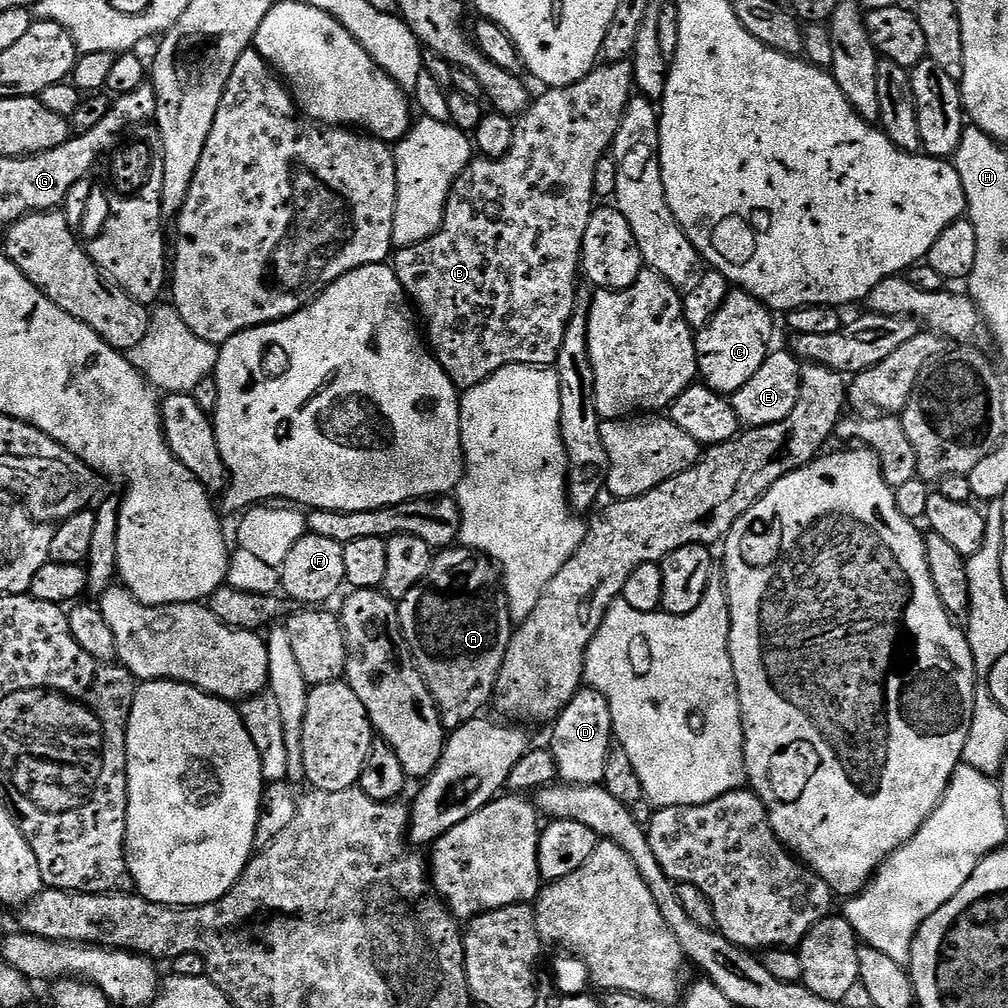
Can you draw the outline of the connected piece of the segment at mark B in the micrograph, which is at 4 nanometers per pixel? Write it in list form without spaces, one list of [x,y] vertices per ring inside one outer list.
[[[601,63],[586,74],[584,80],[574,82],[565,88],[548,88],[540,97],[533,99],[527,112],[516,120],[514,146],[501,160],[487,158],[473,159],[467,164],[457,180],[452,184],[452,192],[448,196],[448,205],[444,208],[444,221],[440,228],[430,238],[418,242],[409,248],[399,249],[394,256],[396,277],[402,282],[405,292],[414,301],[419,315],[428,319],[426,336],[430,347],[440,365],[448,371],[448,376],[456,383],[457,388],[467,390],[475,384],[481,384],[498,370],[511,364],[535,364],[537,366],[552,366],[559,361],[560,351],[566,338],[568,323],[573,314],[578,311],[576,304],[576,275],[582,272],[582,253],[584,250],[584,235],[594,211],[594,170],[598,170],[598,162],[603,156],[609,155],[615,145],[616,135],[620,133],[622,118],[632,101],[636,79],[631,63],[618,64]]]

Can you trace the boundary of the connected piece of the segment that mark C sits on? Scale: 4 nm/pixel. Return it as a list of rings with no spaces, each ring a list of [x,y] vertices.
[[[743,290],[733,291],[711,323],[696,332],[696,366],[699,379],[725,398],[731,398],[734,393],[742,390],[750,382],[750,378],[754,378],[754,374],[762,370],[762,362],[766,362],[766,358],[774,351],[772,339],[776,336],[775,319],[777,317],[764,301],[757,300]]]

